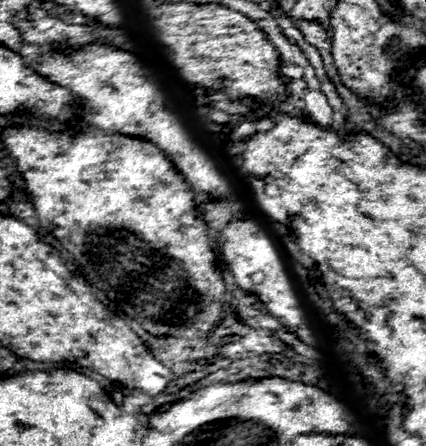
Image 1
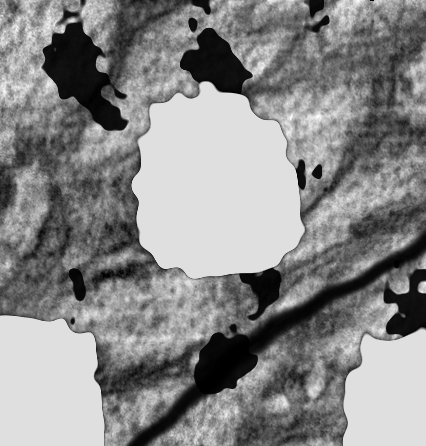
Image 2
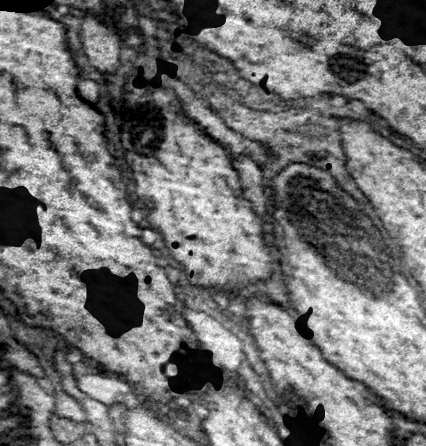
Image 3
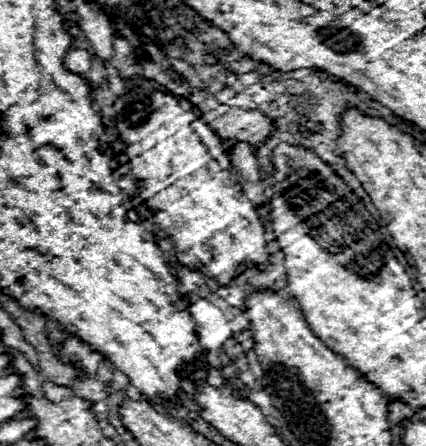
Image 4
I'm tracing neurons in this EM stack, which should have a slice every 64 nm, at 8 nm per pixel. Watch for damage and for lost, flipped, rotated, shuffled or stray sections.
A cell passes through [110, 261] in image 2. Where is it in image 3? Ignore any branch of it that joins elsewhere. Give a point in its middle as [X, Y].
[251, 176]

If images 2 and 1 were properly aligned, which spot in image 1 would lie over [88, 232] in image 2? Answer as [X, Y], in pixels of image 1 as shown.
[226, 341]

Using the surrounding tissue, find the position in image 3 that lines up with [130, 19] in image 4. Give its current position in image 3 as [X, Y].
[142, 50]

